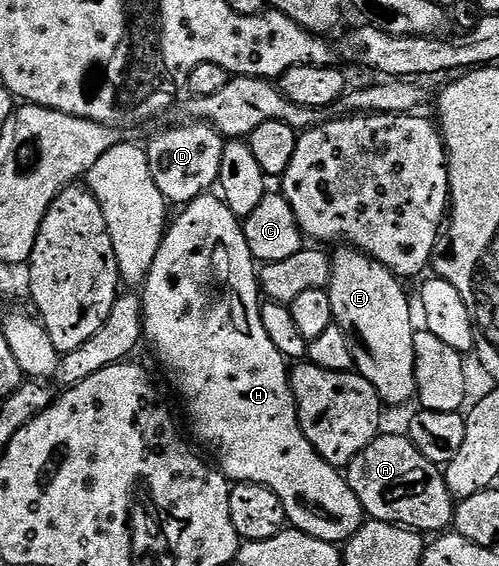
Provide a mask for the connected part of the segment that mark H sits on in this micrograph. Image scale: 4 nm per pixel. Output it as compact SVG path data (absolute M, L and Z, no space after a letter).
M205 194L194 198L190 203L183 205L179 212L180 217L176 221L173 219L167 225L164 240L154 258L154 266L150 266L148 279L142 285L143 339L147 342L149 340L156 347L156 356L160 359L161 366L168 371L168 376L172 379L177 394L184 399L184 408L188 411L188 420L192 423L193 434L212 451L219 471L223 472L229 481L242 484L261 484L274 490L274 494L278 494L284 507L287 523L295 531L310 534L310 538L318 538L322 542L330 542L337 546L343 545L351 540L355 532L364 525L366 513L364 507L358 502L354 490L350 490L341 469L326 463L314 450L314 446L310 446L306 434L302 434L300 419L296 413L296 399L292 397L289 361L285 360L284 355L278 350L278 346L274 346L274 342L270 342L270 334L266 334L266 326L262 326L262 314L260 313L262 293L258 279L258 264L252 259L250 246L246 246L241 221L216 194Z

